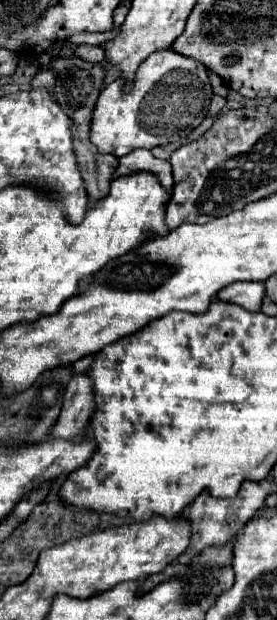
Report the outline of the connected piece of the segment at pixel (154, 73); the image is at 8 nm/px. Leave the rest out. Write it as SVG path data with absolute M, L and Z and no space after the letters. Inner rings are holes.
M170 49L150 55L140 65L136 79L128 85L128 93L124 91L124 85L122 79L116 79L96 101L90 141L96 145L98 153L122 157L134 149L154 149L180 141L204 121L214 95L206 67Z

